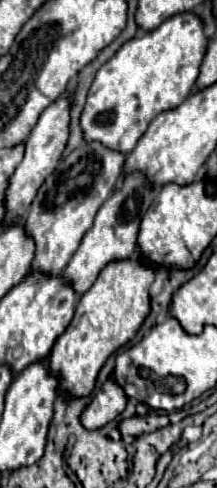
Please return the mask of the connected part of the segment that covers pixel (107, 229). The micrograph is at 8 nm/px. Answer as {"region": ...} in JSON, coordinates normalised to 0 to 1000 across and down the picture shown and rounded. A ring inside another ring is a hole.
{"region":[[[571,357],[544,389],[507,398],[507,406],[461,422],[424,467],[387,480],[350,520],[313,537],[286,557],[286,574],[332,586],[332,594],[378,607],[442,574],[461,553],[535,533],[590,533],[627,516],[627,488],[636,488],[636,455],[654,455],[654,439],[673,439],[700,414],[691,377],[673,377],[654,357]]]}

